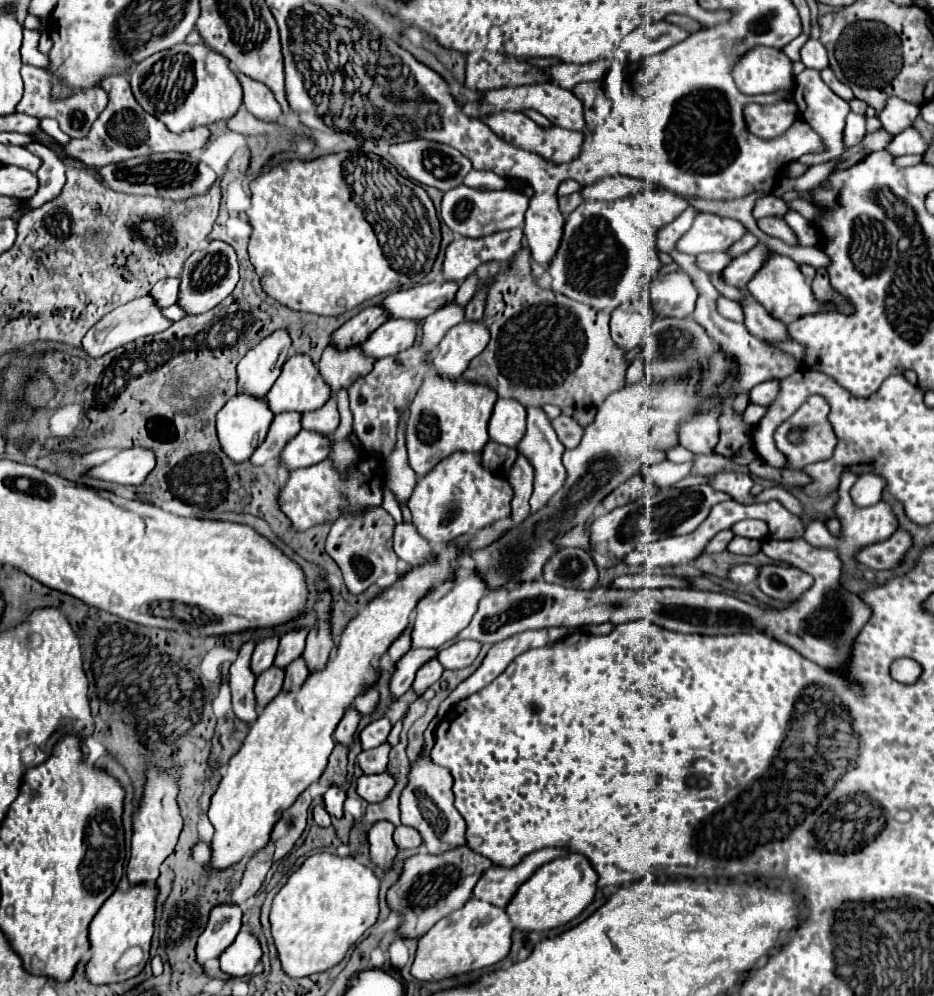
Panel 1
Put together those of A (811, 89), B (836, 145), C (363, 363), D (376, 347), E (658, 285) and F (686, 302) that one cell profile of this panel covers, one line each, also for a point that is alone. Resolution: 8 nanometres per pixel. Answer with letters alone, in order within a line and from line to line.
A B
C
D
E F

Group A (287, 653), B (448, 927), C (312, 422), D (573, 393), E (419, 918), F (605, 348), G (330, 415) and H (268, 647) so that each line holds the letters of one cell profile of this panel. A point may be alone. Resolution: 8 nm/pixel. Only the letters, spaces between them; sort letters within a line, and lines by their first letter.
A
B
C G
D F
E
H

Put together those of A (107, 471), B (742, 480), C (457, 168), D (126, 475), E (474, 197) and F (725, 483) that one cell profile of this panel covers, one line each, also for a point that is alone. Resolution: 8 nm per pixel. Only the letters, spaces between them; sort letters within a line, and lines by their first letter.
A D
B F
C
E

